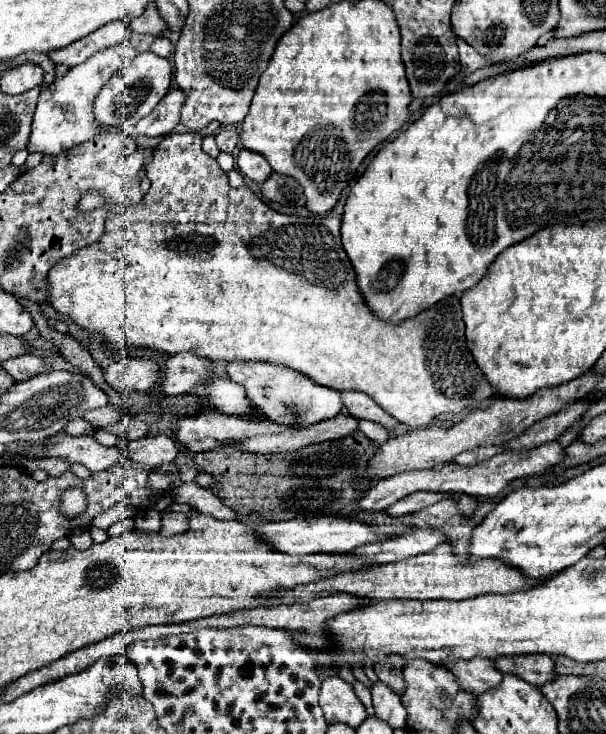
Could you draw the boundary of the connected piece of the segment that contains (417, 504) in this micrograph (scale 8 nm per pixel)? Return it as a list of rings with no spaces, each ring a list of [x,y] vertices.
[[[418,491],[418,493],[412,493],[412,495],[400,499],[400,501],[394,503],[392,507],[388,507],[386,511],[388,511],[390,515],[406,515],[406,513],[414,513],[414,511],[426,509],[428,505],[440,503],[440,501],[450,499],[450,497],[452,497],[450,493],[424,493],[424,491]]]

